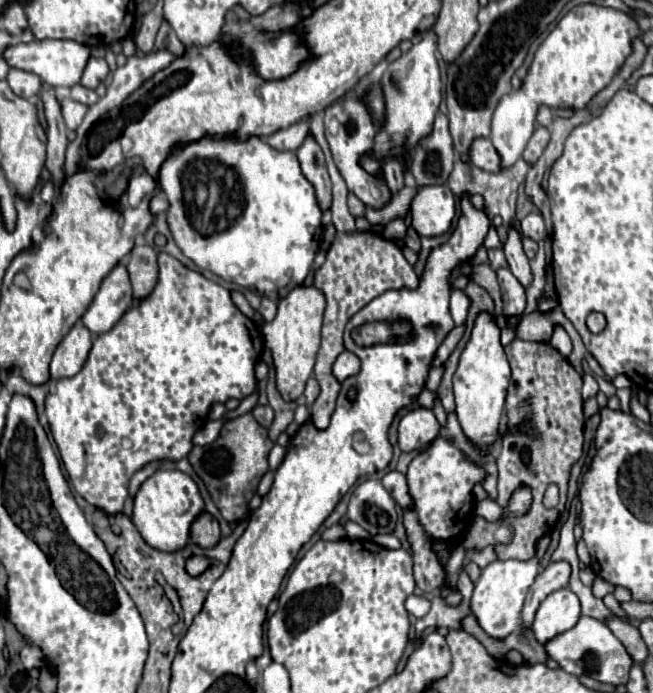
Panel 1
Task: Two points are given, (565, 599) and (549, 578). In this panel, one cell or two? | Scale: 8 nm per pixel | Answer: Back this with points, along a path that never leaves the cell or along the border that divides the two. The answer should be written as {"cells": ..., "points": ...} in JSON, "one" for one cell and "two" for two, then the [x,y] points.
{"cells":"two","points":[[531,628],[534,624],[536,611],[538,611],[542,601],[550,593],[564,587],[569,587]]}

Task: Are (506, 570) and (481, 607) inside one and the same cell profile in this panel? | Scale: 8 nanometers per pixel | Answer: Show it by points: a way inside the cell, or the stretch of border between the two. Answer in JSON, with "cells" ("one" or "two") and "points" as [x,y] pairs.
{"cells":"one","points":[[504,585]]}

